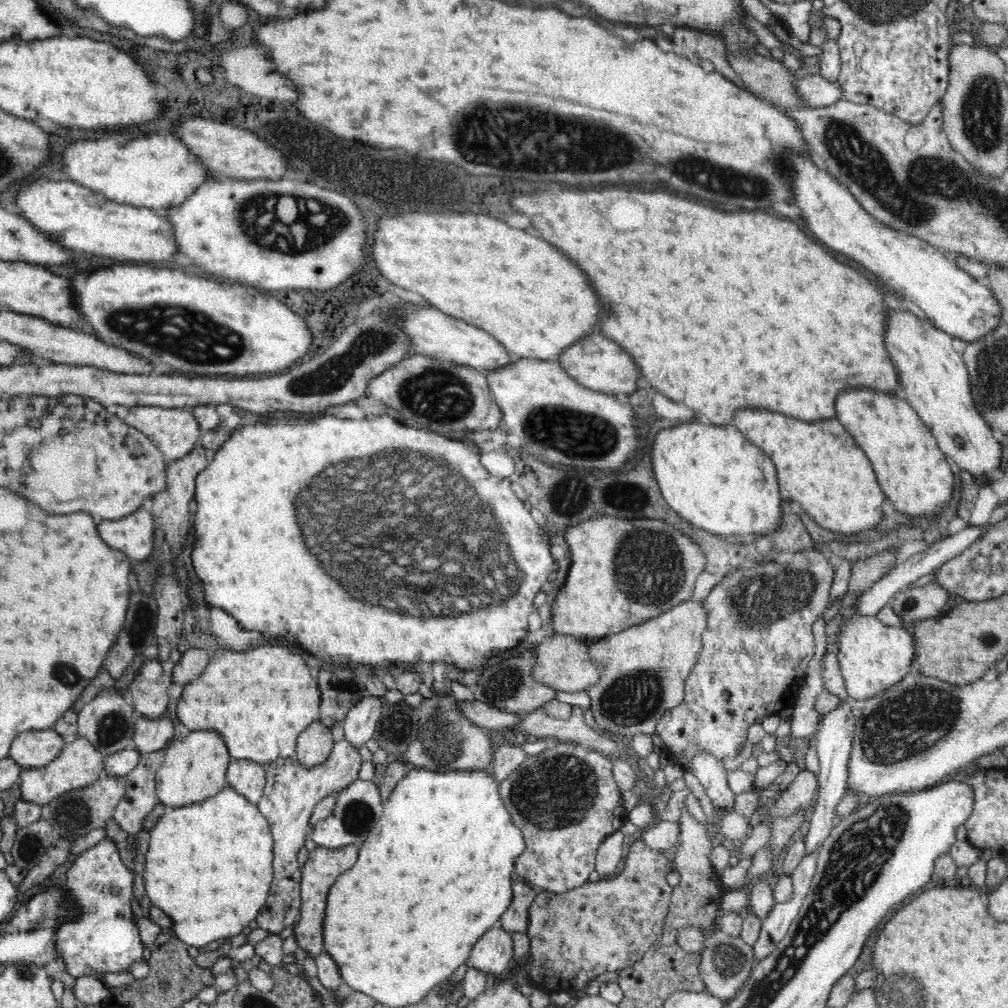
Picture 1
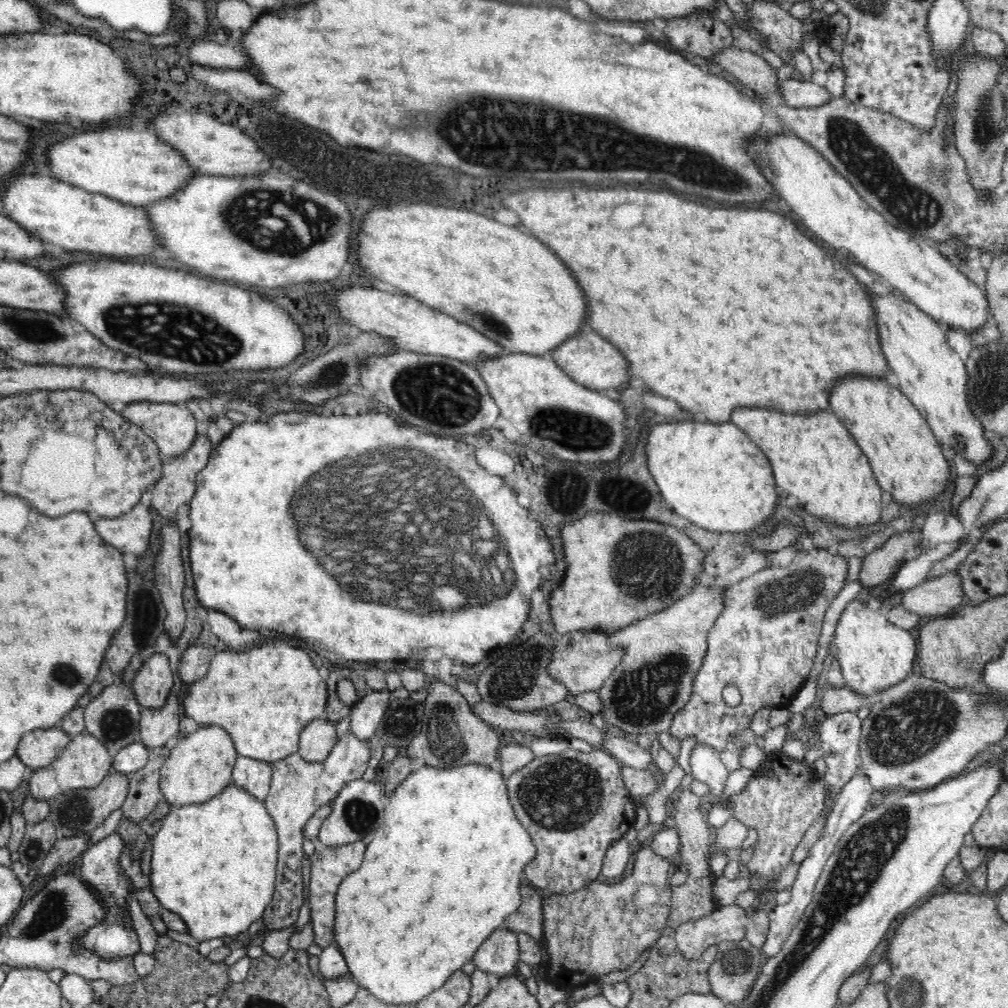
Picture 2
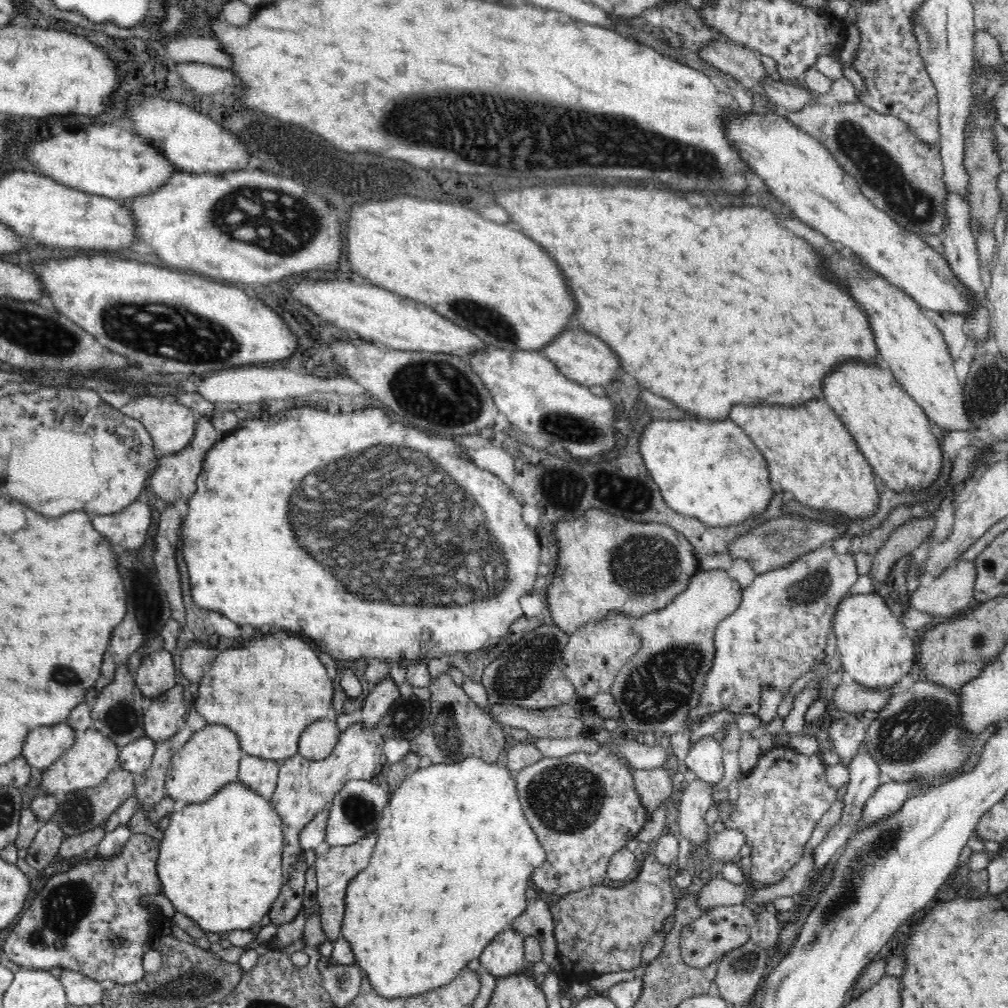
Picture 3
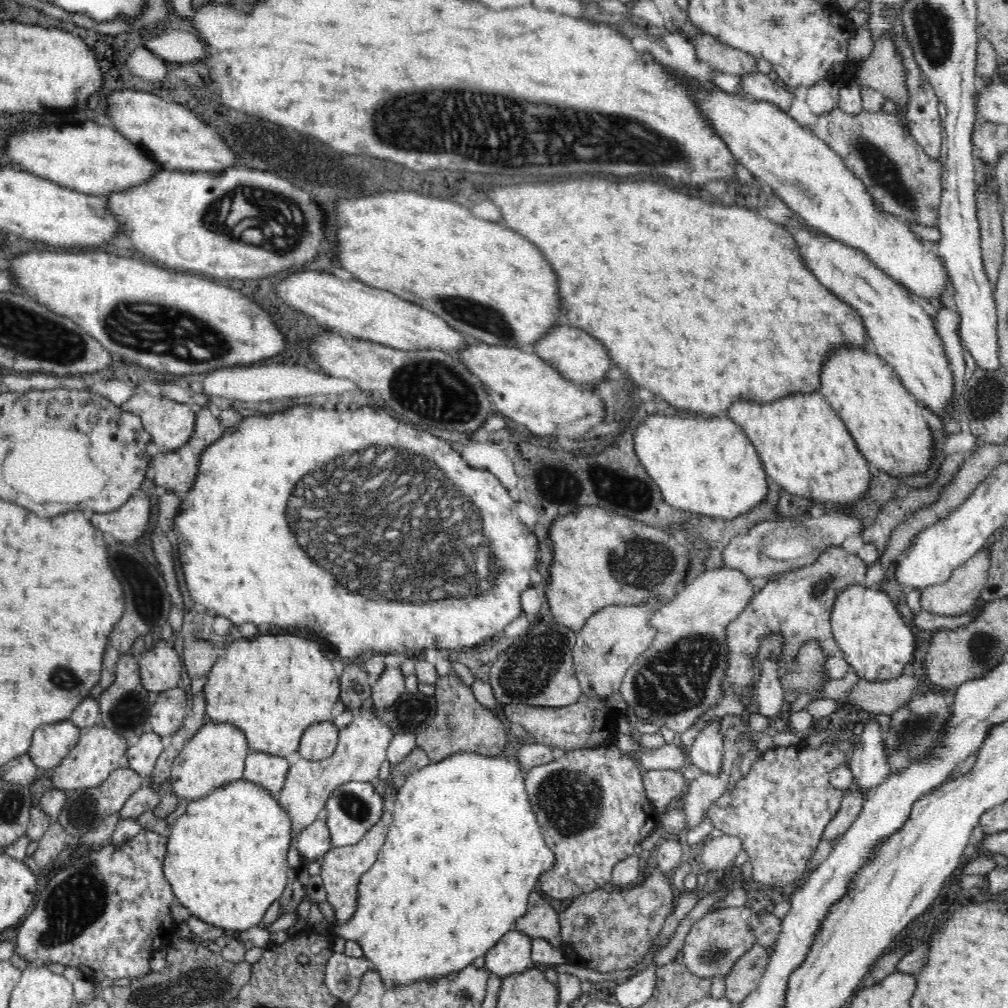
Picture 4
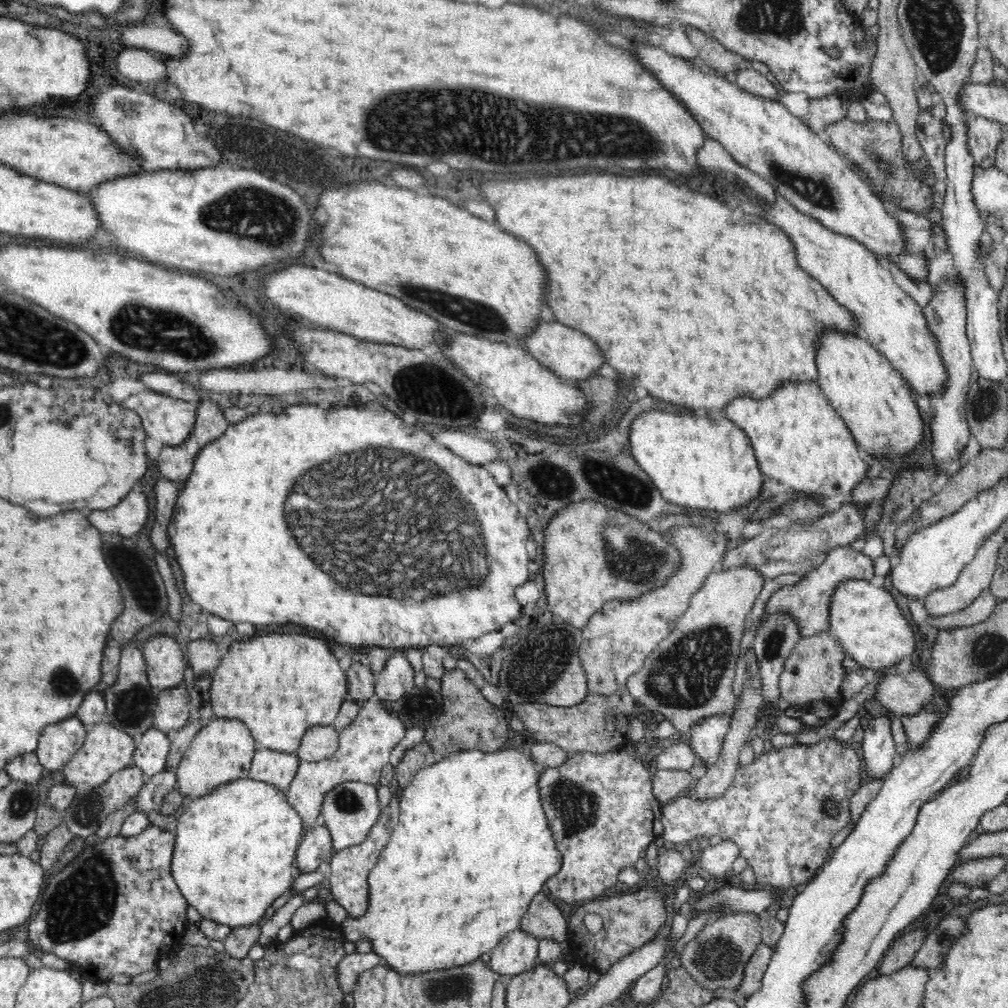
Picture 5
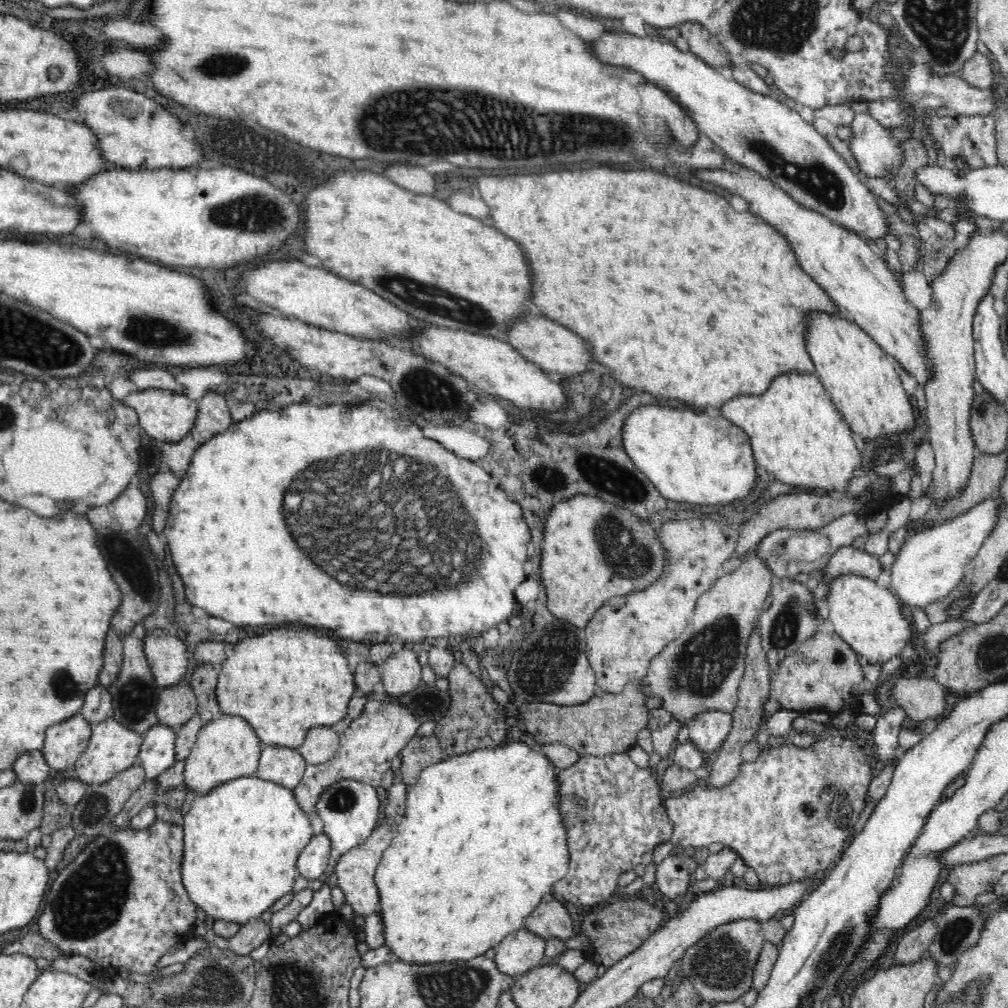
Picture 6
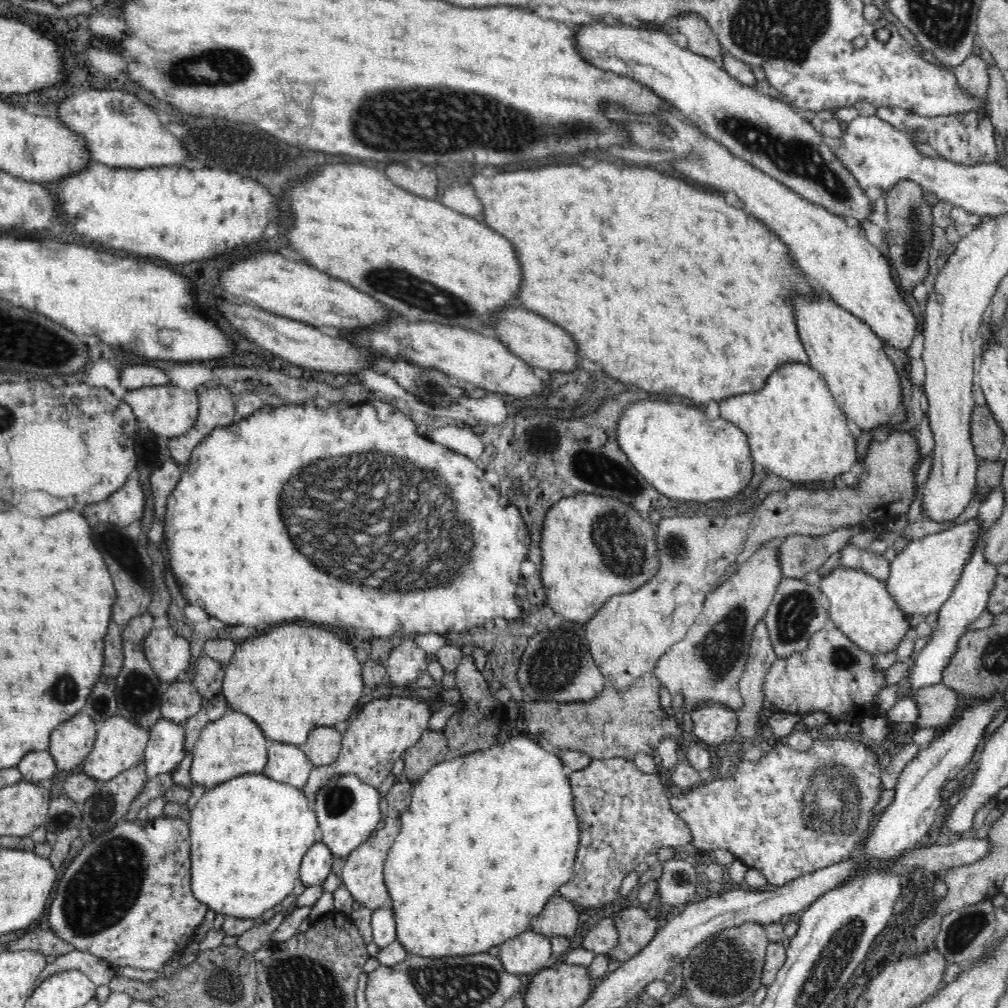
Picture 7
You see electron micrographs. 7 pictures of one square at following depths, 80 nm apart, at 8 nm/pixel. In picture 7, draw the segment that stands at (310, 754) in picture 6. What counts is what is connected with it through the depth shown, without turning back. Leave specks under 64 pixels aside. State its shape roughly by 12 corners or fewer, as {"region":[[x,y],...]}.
{"region":[[335,727],[310,731],[301,749],[315,766],[331,765],[342,735]]}

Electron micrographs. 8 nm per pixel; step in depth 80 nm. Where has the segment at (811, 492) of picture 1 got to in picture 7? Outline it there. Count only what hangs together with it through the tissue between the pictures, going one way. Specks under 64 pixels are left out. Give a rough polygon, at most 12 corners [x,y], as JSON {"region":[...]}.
{"region":[[790,361],[718,403],[756,467],[838,482],[856,439],[826,380]]}

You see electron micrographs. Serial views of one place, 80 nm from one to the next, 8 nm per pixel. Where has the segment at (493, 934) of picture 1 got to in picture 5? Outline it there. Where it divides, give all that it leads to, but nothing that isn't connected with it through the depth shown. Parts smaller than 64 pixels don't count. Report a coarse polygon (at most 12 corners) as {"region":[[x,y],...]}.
{"region":[[509,932],[488,967],[514,976],[538,964],[539,938]]}

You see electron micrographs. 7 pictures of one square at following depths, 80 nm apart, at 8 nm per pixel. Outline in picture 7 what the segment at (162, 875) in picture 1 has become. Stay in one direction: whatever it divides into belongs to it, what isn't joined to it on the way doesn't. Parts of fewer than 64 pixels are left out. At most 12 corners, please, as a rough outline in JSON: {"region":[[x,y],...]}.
{"region":[[248,773],[189,810],[190,887],[260,919],[294,890],[318,821]]}

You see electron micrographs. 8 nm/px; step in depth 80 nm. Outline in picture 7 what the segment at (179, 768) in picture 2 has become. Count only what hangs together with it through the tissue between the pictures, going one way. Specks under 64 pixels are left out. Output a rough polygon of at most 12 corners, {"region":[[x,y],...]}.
{"region":[[228,710],[193,746],[190,780],[214,788],[262,773],[268,742]]}

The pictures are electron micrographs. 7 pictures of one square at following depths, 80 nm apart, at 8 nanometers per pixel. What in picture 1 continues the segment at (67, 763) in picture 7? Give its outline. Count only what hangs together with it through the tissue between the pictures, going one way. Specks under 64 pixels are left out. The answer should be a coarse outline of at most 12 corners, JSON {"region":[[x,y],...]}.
{"region":[[54,729],[20,732],[10,754],[22,768],[52,762],[65,746]]}

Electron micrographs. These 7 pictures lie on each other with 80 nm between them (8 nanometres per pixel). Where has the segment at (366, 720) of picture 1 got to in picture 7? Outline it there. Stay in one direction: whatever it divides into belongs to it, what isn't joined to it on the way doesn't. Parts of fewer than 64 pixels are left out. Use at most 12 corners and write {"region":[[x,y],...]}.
{"region":[[410,638],[382,663],[403,688],[428,670],[426,652]]}

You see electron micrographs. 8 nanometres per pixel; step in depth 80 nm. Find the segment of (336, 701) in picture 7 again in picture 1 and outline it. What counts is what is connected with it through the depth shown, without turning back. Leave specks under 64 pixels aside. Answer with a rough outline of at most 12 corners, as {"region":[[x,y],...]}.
{"region":[[284,646],[216,650],[177,717],[232,759],[294,755],[318,681]]}

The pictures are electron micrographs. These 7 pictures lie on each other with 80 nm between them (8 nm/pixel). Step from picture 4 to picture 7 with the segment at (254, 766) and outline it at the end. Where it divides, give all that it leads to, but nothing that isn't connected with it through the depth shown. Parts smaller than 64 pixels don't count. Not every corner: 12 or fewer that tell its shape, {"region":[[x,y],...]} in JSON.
{"region":[[268,742],[266,776],[302,789],[315,764],[300,746]]}

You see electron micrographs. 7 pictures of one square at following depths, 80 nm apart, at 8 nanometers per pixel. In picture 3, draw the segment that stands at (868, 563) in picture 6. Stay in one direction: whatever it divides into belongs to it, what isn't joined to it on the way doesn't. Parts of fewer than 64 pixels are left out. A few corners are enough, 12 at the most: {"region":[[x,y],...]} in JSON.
{"region":[[830,545],[757,575],[716,628],[698,718],[756,715],[826,656],[858,578]]}

